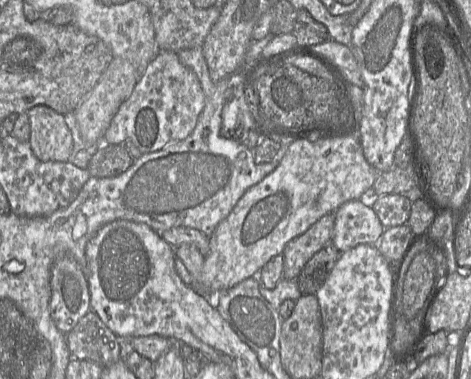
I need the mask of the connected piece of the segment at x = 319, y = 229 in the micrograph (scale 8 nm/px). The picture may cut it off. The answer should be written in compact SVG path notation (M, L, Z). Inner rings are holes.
M334 213L321 217L306 232L287 243L283 250L283 278L296 280L309 259L331 244L335 225Z

